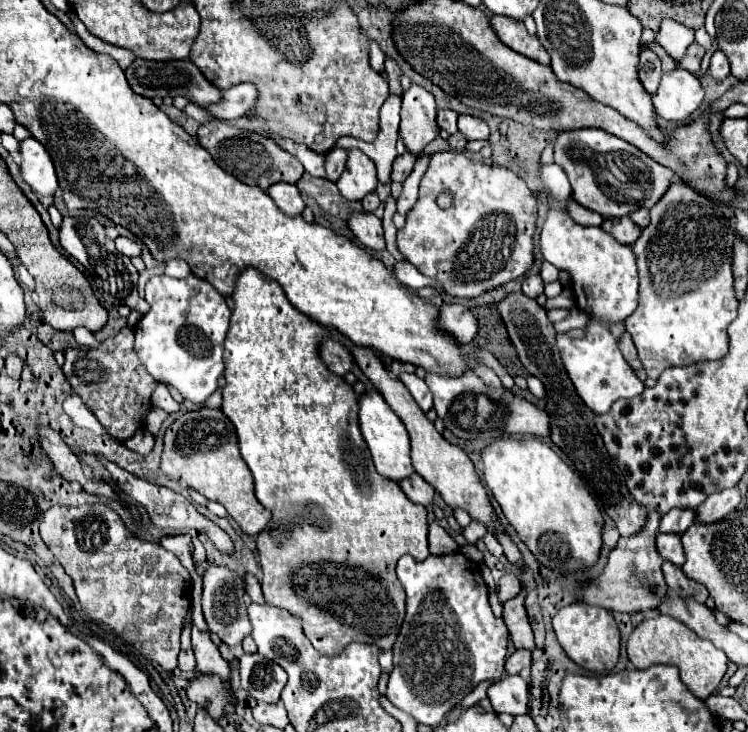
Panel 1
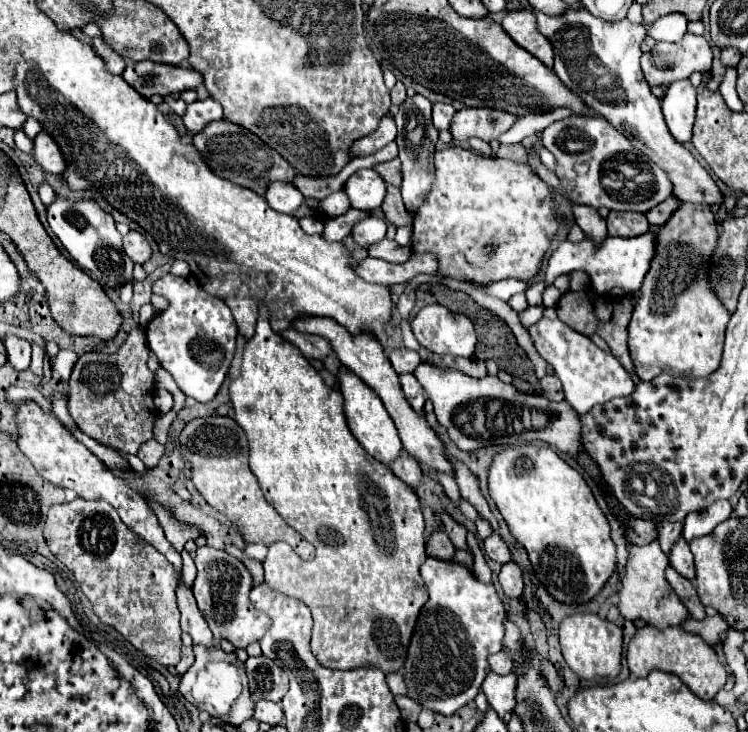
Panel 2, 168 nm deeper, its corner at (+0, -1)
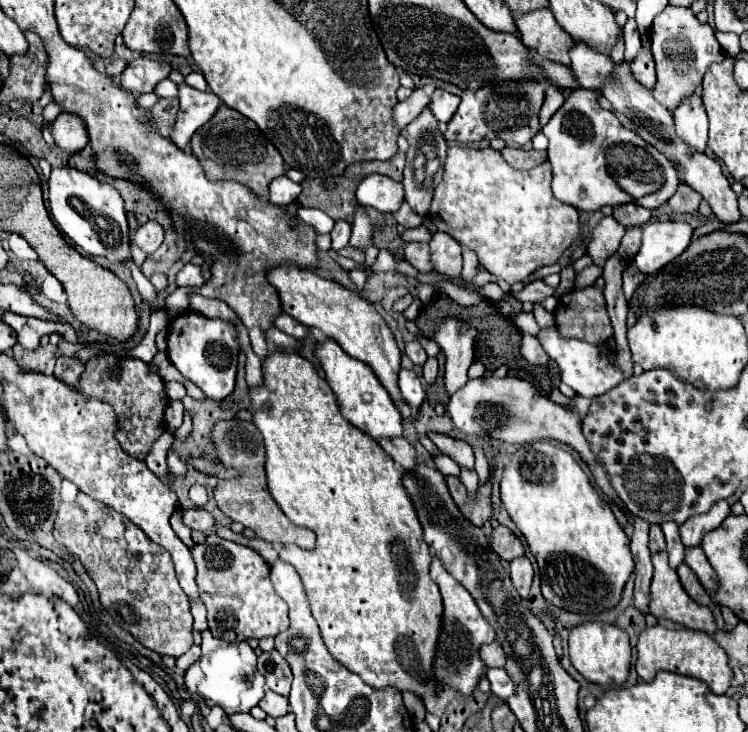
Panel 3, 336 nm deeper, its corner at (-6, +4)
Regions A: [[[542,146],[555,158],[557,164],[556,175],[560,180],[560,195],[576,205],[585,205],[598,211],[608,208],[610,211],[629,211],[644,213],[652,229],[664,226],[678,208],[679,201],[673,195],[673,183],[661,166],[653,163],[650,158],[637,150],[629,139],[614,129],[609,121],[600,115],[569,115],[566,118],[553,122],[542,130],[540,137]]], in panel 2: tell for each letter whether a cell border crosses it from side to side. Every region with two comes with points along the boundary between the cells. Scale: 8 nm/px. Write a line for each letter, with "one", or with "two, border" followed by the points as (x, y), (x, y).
A: two, border (672, 195), (658, 204), (644, 213)

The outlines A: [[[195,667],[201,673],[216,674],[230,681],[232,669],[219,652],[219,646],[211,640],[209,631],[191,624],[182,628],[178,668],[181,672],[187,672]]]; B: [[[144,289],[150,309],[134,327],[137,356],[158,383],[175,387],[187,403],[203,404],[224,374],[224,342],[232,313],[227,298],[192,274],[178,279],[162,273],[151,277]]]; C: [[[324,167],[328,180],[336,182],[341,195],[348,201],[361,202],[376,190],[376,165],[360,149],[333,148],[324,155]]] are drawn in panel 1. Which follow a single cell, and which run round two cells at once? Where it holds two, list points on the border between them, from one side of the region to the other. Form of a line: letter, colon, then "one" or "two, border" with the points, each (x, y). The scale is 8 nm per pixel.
A: two, border (189, 625), (191, 646), (196, 666)
B: one
C: two, border (348, 150), (346, 164), (340, 177), (335, 181)

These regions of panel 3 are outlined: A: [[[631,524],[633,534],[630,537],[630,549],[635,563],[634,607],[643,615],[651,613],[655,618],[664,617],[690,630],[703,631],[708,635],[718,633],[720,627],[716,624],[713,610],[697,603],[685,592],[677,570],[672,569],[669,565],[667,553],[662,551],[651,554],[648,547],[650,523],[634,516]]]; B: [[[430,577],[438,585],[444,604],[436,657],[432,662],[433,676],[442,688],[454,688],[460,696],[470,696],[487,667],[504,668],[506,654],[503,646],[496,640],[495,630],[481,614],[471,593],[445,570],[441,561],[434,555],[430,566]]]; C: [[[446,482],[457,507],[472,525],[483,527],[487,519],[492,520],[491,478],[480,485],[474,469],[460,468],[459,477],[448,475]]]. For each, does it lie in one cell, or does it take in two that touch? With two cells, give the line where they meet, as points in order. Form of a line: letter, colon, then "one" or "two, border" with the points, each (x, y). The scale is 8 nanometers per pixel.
A: two, border (652, 554), (653, 573), (649, 585), (650, 612)
B: two, border (495, 640), (483, 644), (478, 649), (478, 656), (486, 667)
C: two, border (459, 476), (460, 481), (470, 493), (473, 493), (479, 484)

